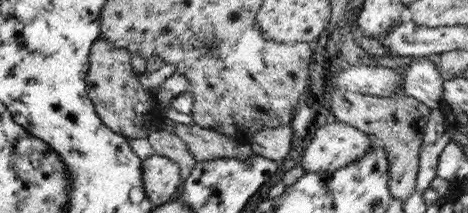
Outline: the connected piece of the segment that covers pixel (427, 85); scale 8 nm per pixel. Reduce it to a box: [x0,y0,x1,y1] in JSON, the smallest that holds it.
[402,58,443,109]

